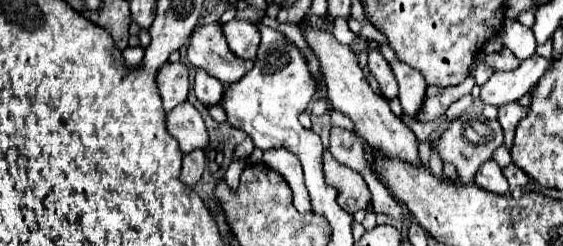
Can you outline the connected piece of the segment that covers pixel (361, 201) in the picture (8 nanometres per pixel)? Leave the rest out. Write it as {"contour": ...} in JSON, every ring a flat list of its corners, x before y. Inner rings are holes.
{"contour":[[325,151,323,155,323,165,325,181,337,189,337,203,341,205,343,211,349,211,353,215,355,211,367,209,371,205,369,189,357,171,335,161,329,151]]}

